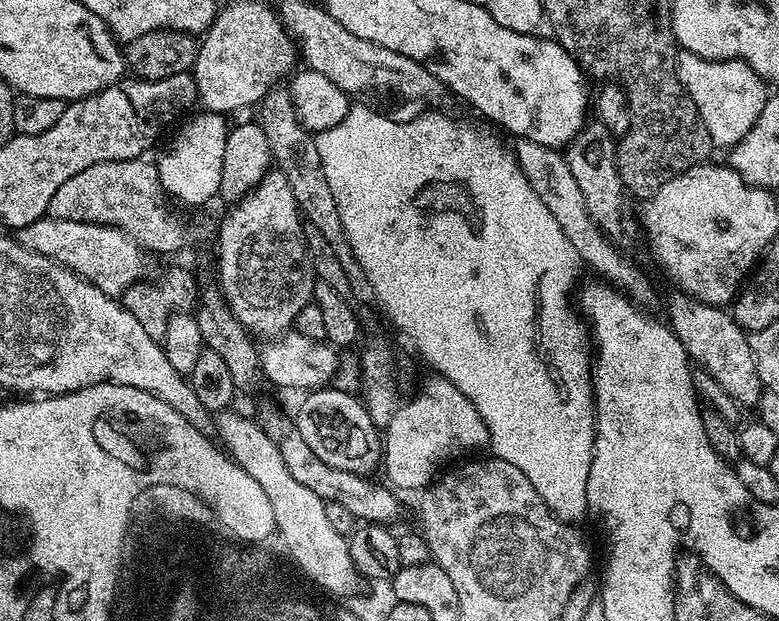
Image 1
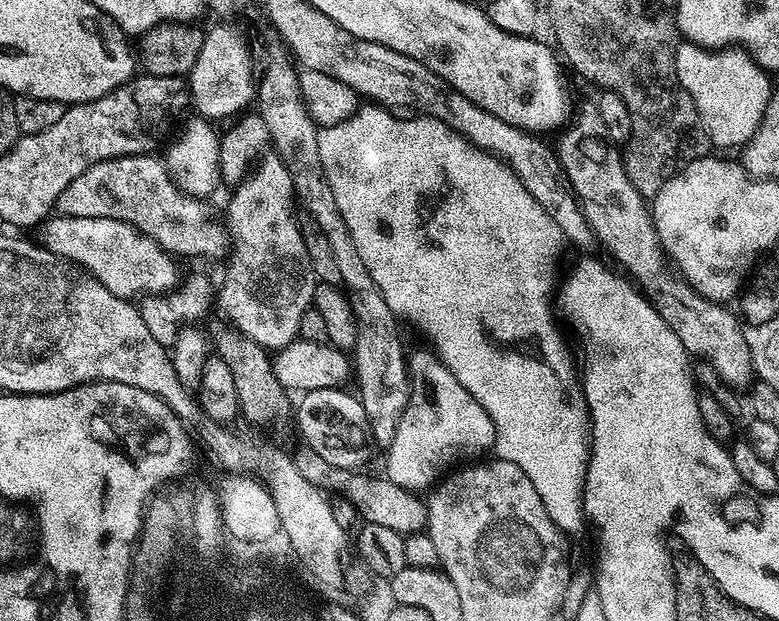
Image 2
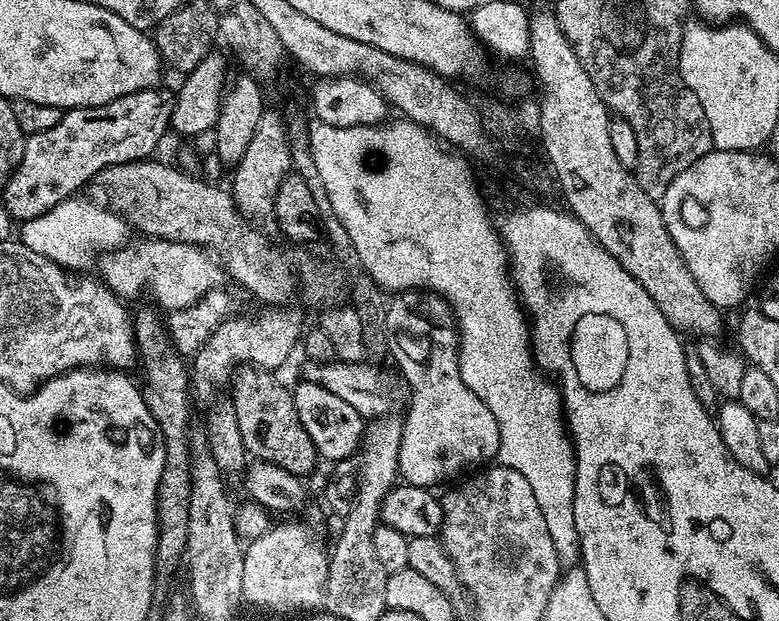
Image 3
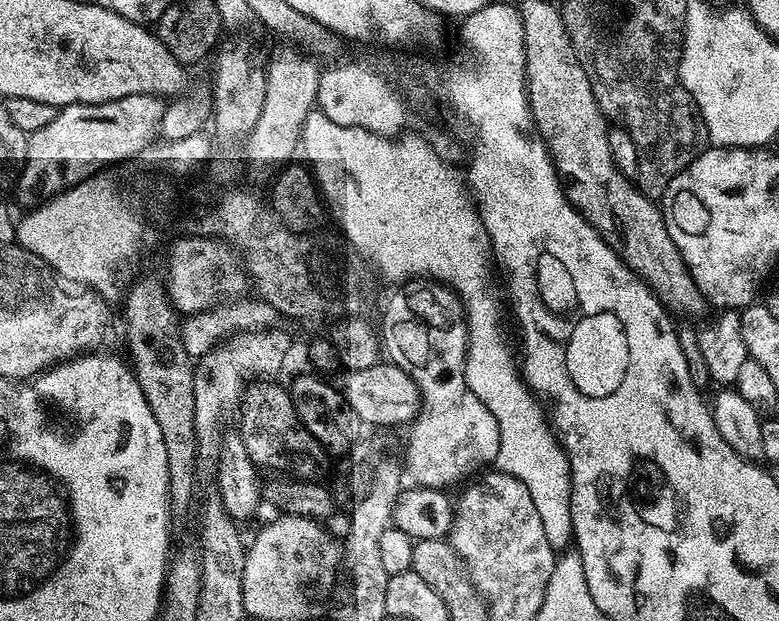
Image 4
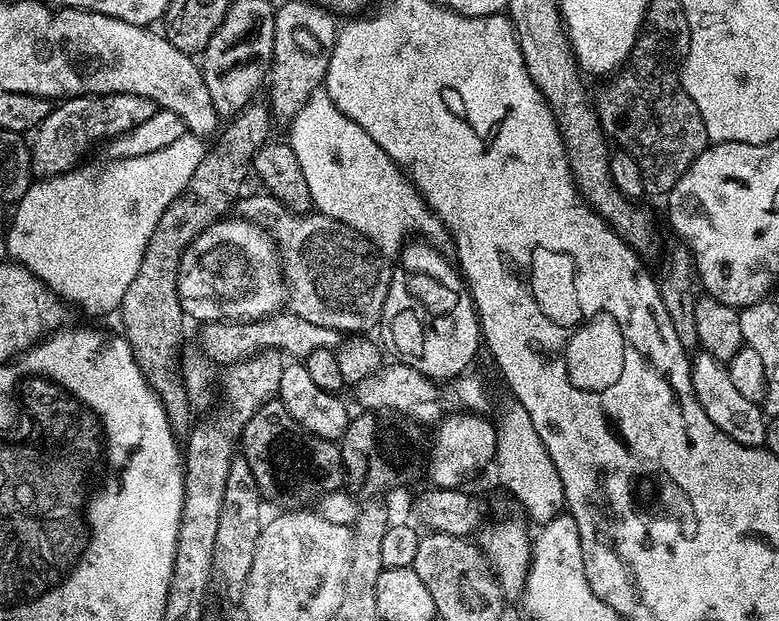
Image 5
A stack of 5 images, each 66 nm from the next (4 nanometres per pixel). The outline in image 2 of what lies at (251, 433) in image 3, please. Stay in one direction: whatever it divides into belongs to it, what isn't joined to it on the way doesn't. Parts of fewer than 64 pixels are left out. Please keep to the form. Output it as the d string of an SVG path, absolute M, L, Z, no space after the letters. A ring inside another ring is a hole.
M227 330L214 336L214 352L230 368L231 377L237 391L239 415L256 428L276 428L279 424L289 423L294 412L293 401L288 389L283 388L272 369L273 357L253 340L246 339L237 332Z

